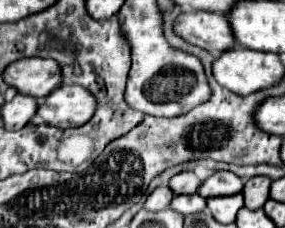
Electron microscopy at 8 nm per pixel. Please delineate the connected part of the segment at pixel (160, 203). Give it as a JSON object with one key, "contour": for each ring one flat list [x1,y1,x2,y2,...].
{"contour":[[157,187,145,201,145,209,147,211,163,211,169,207,173,199,173,191,169,187]]}

